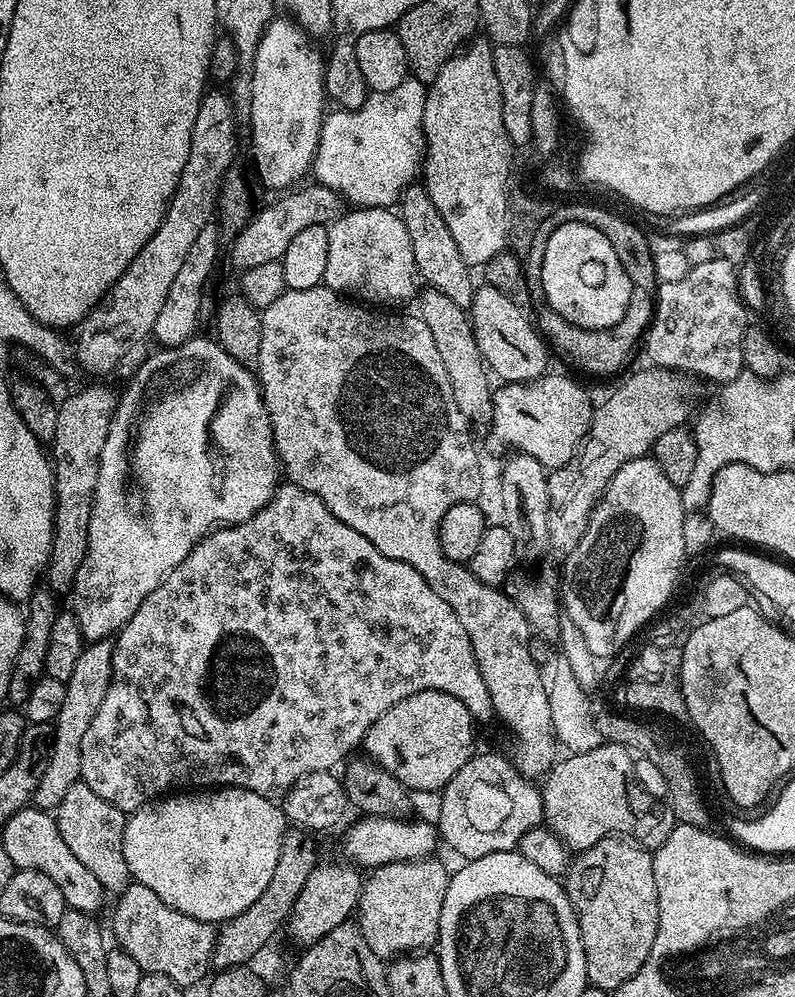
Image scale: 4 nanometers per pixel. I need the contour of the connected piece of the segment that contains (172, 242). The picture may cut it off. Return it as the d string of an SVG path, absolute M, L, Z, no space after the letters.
M205 91L202 102L198 106L198 118L194 122L194 130L190 138L190 158L186 158L186 166L180 175L172 200L164 210L164 220L158 226L146 246L138 250L138 254L120 278L112 283L110 291L104 294L98 307L89 312L79 325L80 337L74 340L75 359L79 367L84 367L88 372L108 372L139 340L148 340L152 334L154 318L158 318L158 310L162 310L162 302L166 302L166 290L174 283L174 277L182 266L186 254L198 238L198 230L202 230L213 219L218 208L220 185L225 176L229 175L232 159L236 156L236 116L234 101L227 91Z

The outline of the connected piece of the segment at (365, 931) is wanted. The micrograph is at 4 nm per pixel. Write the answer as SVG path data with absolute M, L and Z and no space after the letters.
M436 859L384 864L367 873L360 889L358 923L366 946L370 946L380 960L391 962L405 954L431 949L428 947L437 943L450 868Z

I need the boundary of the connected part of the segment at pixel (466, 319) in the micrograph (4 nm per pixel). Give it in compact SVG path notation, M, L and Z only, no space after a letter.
M425 287L423 291L418 296L418 301L420 300L418 315L422 322L426 322L426 326L430 326L434 346L438 346L442 366L446 366L446 375L450 377L450 390L454 390L454 402L458 402L458 410L462 410L469 425L487 425L492 419L494 384L482 354L478 350L469 313L465 309L454 306L454 302L446 298L446 294L436 292L430 287Z

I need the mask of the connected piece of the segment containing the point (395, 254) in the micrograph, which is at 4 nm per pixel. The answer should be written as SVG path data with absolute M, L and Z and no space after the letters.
M356 208L345 211L327 229L325 287L372 306L402 304L415 297L418 273L413 246L399 213L387 208Z

